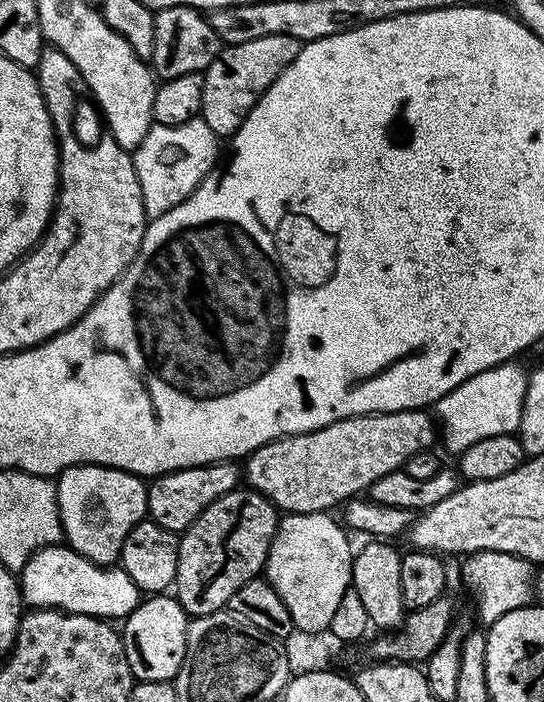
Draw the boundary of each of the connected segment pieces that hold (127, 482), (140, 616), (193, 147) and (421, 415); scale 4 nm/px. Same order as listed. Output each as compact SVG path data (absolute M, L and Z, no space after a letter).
M80 464L77 468L67 468L55 481L56 501L60 507L60 521L64 527L63 539L67 547L78 554L90 558L101 566L112 566L120 559L122 542L126 542L126 534L140 520L148 516L148 489L141 477L123 472L117 468L103 468L97 464Z
M172 594L149 595L141 599L140 605L129 616L124 617L122 635L126 662L130 662L130 670L137 681L175 681L182 666L182 658L186 654L189 619L190 617L184 613L182 606Z
M199 118L182 122L182 126L162 126L153 123L146 138L142 138L142 142L135 148L132 158L138 174L138 186L142 186L142 206L149 218L174 210L174 206L181 204L203 182L206 174L217 167L219 160L216 159L220 156L220 144L221 137L216 136L214 130L210 130L210 126L206 126L206 122Z
M411 408L410 410L402 410L401 412L372 412L369 416L352 416L348 420L339 420L330 426L322 426L313 432L303 432L302 434L294 434L293 436L284 436L281 440L271 440L269 444L263 444L260 448L255 448L251 456L247 457L246 463L243 465L242 476L246 481L247 487L252 488L258 494L265 496L276 509L281 513L291 514L310 514L311 512L328 512L332 508L339 509L345 502L359 497L361 494L367 493L374 482L378 482L378 478L386 478L386 474L398 472L403 469L407 460L414 454L419 452L427 452L433 447L432 443L436 440L436 430L438 424L431 415L428 417L427 411Z

